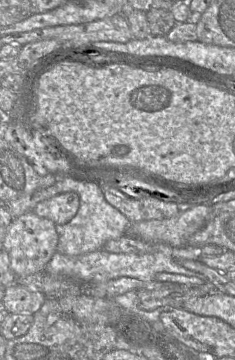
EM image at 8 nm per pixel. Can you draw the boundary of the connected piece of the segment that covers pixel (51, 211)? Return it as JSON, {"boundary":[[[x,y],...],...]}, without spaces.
{"boundary":[[[66,192],[55,195],[39,202],[34,212],[43,218],[50,219],[56,225],[66,224],[77,214],[80,199],[75,192]]]}

